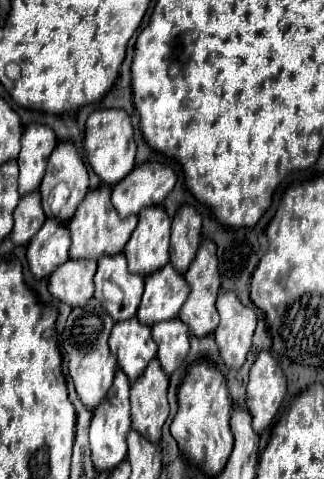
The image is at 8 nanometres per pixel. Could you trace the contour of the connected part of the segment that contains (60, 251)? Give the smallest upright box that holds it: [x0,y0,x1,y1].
[28,217,70,279]

